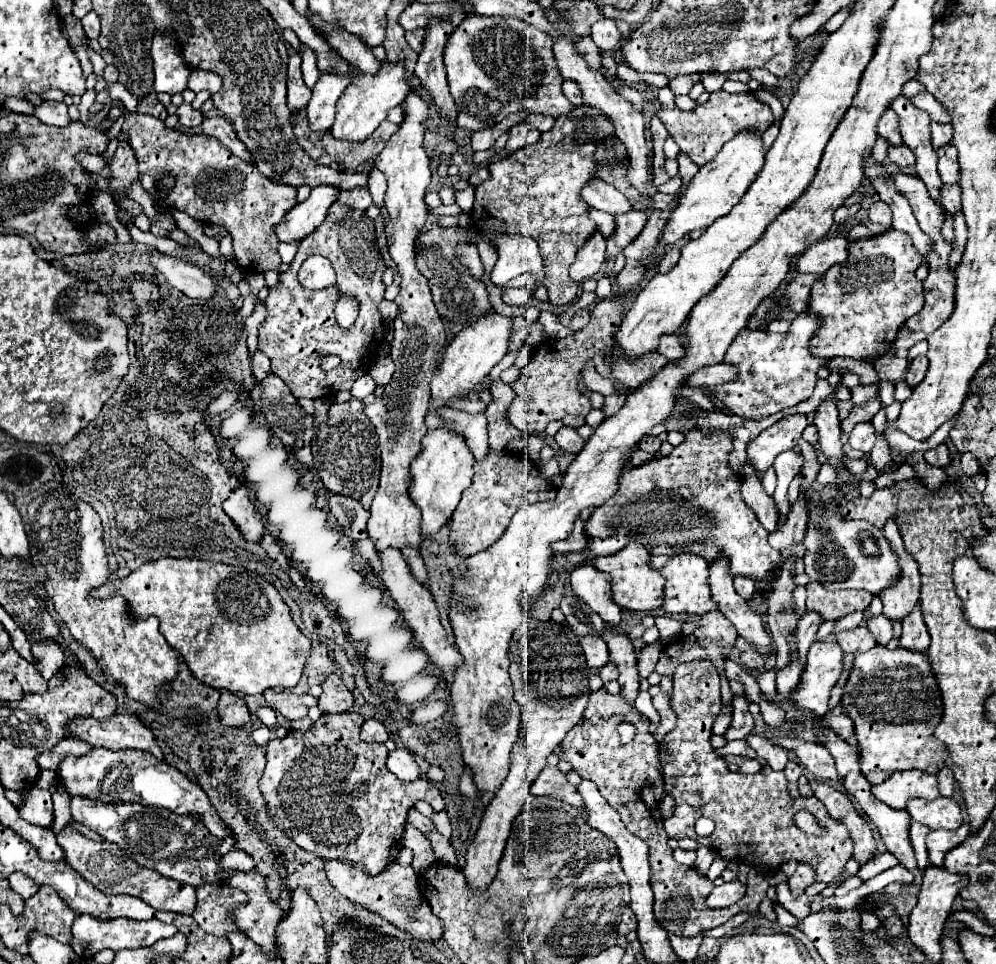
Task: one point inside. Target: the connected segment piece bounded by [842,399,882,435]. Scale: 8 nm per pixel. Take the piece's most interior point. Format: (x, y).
(860, 413)

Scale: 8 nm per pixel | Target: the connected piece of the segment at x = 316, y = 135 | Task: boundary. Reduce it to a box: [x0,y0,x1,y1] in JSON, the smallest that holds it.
[290,109,396,171]

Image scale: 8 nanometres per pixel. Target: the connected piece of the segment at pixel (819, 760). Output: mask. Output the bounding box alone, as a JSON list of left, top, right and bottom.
[774,737,840,781]

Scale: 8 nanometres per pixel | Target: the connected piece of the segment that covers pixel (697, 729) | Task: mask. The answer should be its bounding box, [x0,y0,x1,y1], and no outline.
[660,661,852,883]

